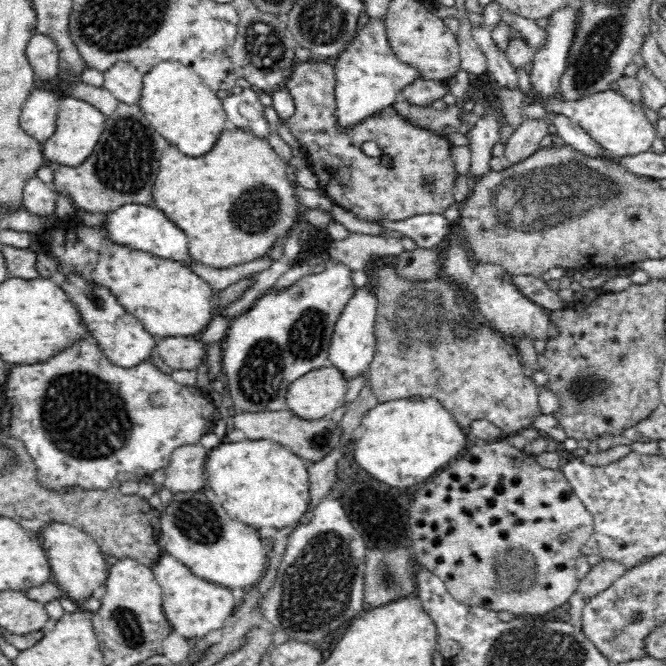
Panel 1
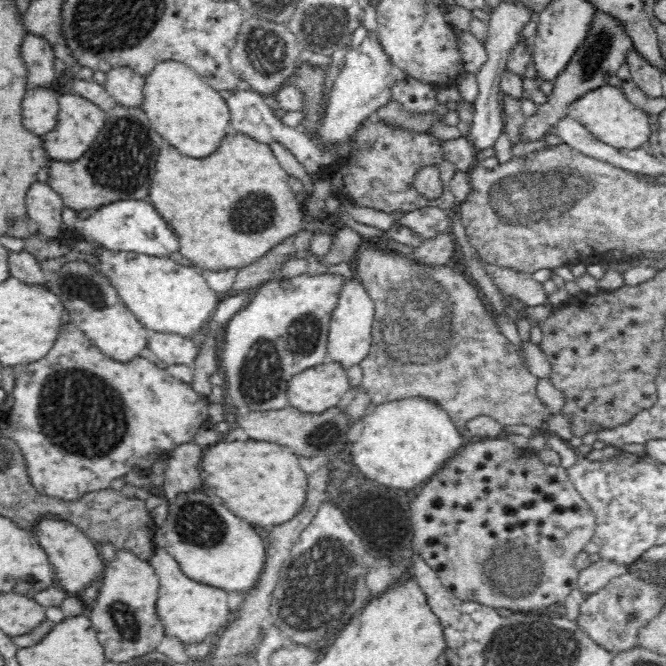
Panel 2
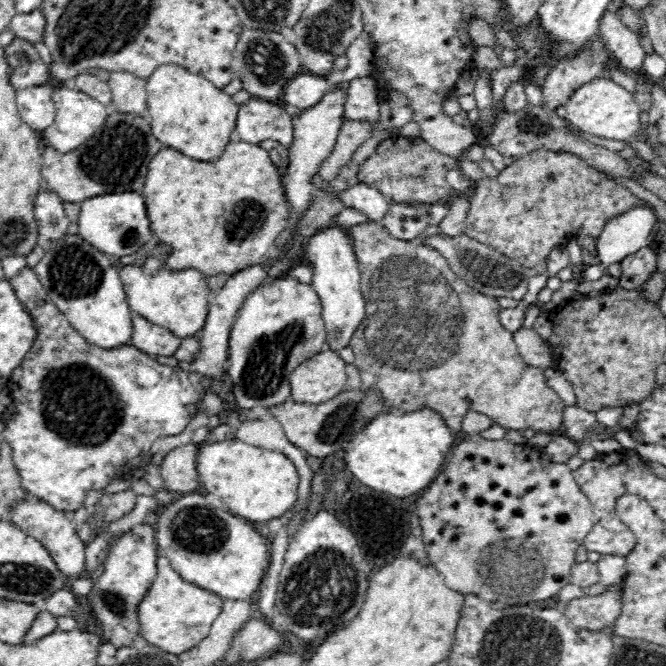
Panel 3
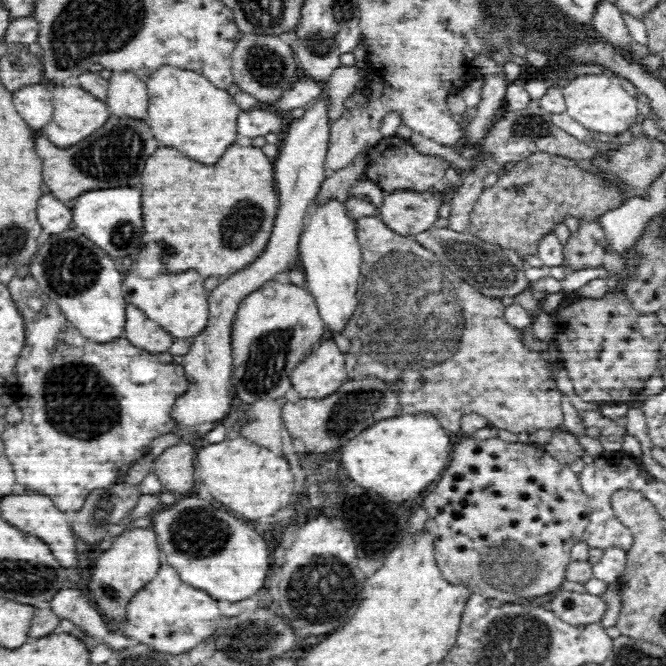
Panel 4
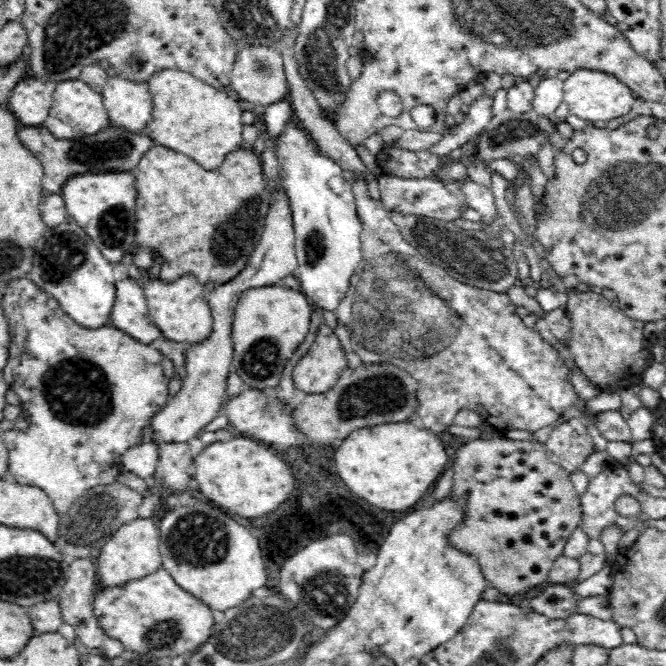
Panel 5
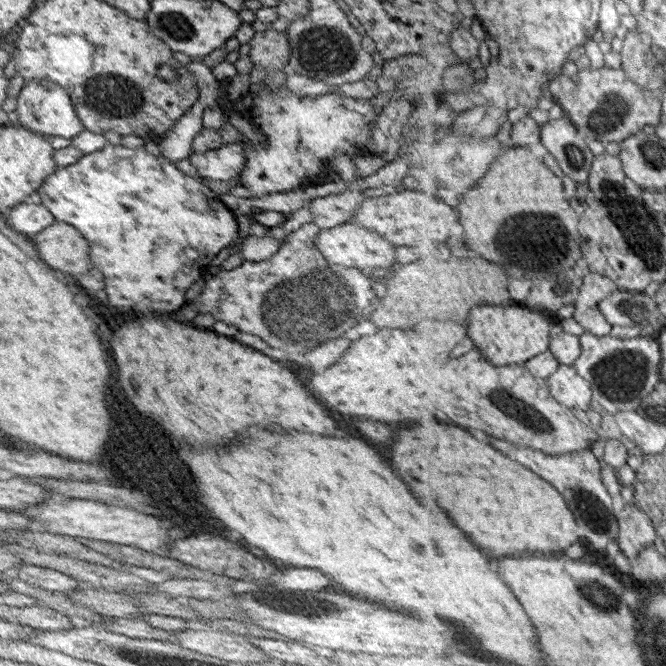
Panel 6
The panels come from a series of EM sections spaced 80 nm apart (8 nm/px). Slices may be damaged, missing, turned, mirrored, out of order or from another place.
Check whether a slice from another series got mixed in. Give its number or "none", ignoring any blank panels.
6

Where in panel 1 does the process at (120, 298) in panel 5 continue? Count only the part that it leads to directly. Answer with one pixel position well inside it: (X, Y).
(181, 353)

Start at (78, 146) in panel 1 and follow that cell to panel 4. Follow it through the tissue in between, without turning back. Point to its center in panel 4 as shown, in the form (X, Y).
(77, 114)

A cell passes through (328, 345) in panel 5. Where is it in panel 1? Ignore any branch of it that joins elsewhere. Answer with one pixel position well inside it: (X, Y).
(317, 395)

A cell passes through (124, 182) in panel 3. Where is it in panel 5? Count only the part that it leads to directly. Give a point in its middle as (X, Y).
(115, 147)

